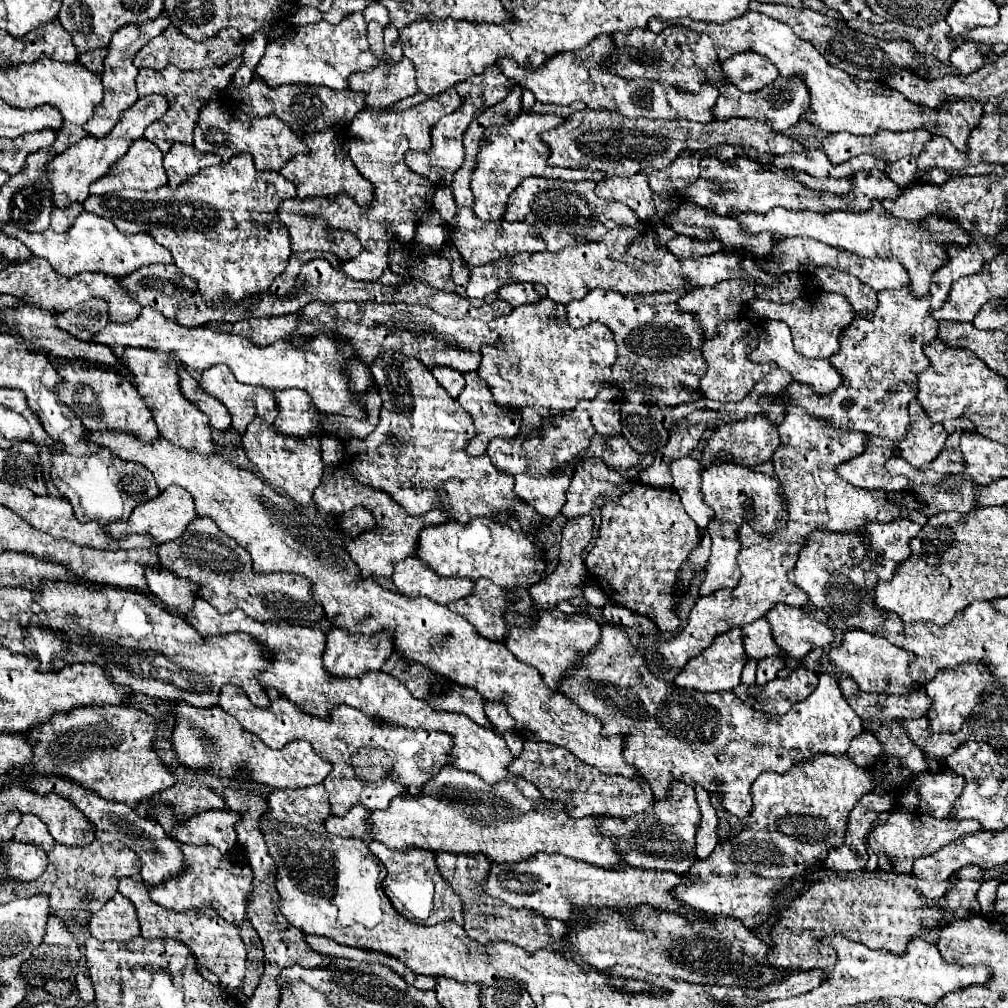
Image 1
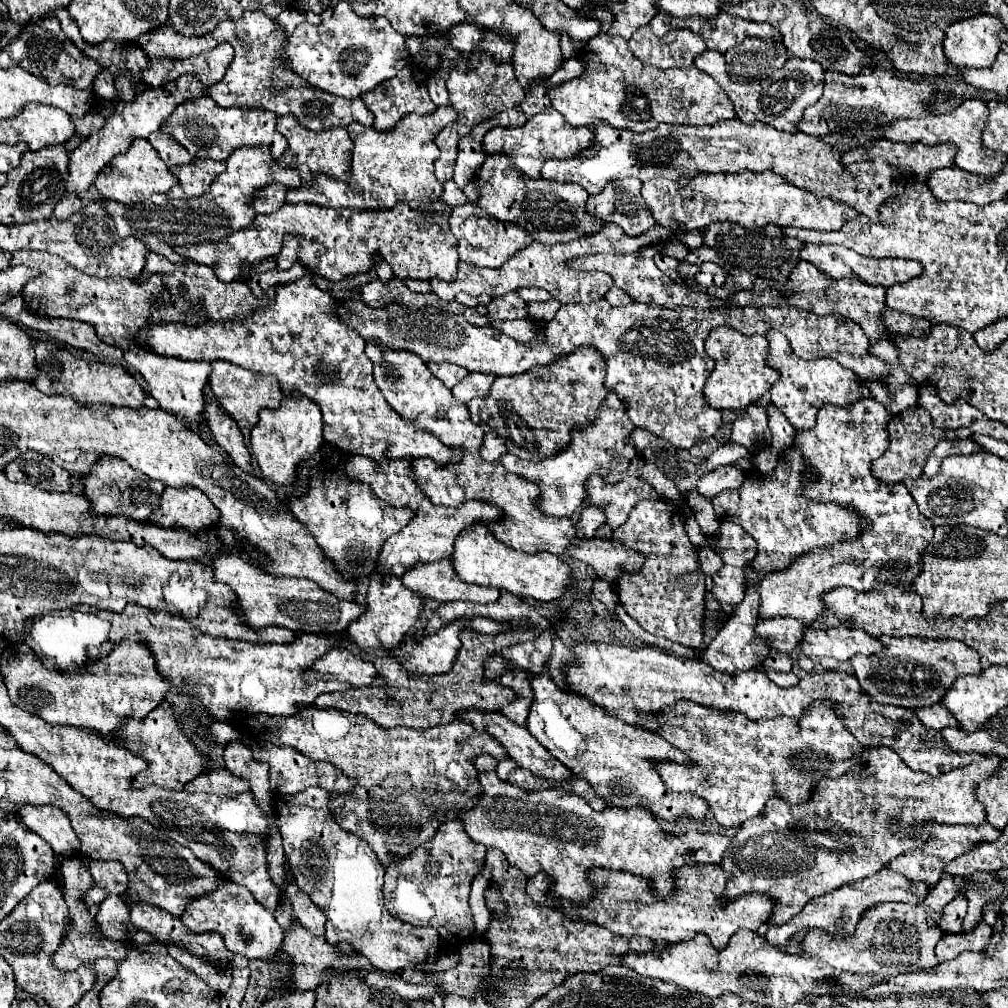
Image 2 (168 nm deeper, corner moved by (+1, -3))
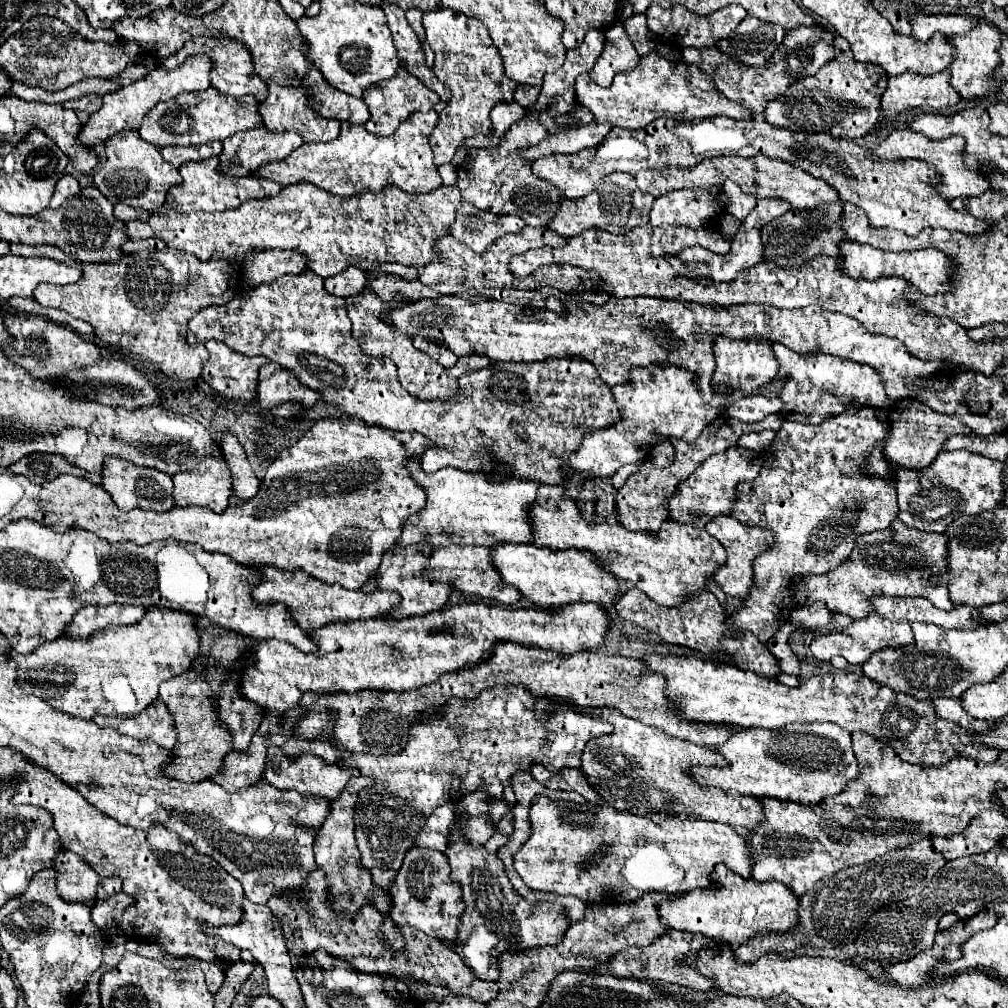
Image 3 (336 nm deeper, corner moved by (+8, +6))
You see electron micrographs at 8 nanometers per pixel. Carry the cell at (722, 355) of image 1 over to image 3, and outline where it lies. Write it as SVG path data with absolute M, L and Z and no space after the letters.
M718 338L714 342L714 356L716 356L716 372L712 378L712 384L726 384L732 390L752 394L760 386L768 384L778 376L778 360L774 356L774 350L768 342L734 342L730 338Z

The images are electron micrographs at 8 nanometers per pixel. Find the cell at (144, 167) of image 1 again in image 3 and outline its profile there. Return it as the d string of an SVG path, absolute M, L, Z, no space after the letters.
M122 130L106 140L106 158L94 170L94 182L112 204L124 202L136 210L156 210L166 202L166 192L182 184L182 176L162 158L154 144L144 142L138 132Z

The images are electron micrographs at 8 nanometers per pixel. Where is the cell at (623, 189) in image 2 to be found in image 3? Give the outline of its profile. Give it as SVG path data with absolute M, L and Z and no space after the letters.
M614 172L606 178L602 178L602 182L598 182L598 186L594 186L594 190L586 198L580 198L580 200L564 198L560 202L558 212L548 222L548 228L566 238L582 234L584 230L588 230L592 226L598 226L610 234L628 234L632 228L648 224L648 214L650 214L652 202L654 202L654 196L638 190L634 176Z

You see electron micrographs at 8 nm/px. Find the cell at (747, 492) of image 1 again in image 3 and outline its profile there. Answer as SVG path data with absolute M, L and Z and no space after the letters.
M848 410L840 416L828 418L826 422L812 426L784 420L782 428L776 434L774 444L766 452L766 462L762 464L760 476L754 482L744 482L742 490L738 490L738 502L734 502L734 518L748 526L768 526L774 530L778 538L778 546L774 550L760 554L754 560L754 586L744 606L740 606L730 618L730 630L750 630L760 638L760 642L768 642L782 622L790 618L790 610L798 606L792 584L798 578L810 578L826 574L838 568L854 548L858 536L886 530L898 514L896 502L896 470L900 466L890 464L890 478L884 480L880 476L868 474L862 464L872 454L874 448L884 448L890 434L890 418L880 416L874 410Z

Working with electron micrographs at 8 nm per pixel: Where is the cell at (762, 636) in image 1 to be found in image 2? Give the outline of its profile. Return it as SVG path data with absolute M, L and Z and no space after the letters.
M779 617L779 619L765 619L755 627L757 637L761 637L771 651L781 651L781 653L793 653L797 647L797 641L801 639L801 631L807 625L789 619L789 617Z

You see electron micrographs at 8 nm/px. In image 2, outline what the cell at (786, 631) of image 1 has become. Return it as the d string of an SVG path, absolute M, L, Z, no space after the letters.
M807 627L799 639L797 649L811 659L835 657L837 661L849 661L855 653L871 655L881 651L881 643L861 629Z

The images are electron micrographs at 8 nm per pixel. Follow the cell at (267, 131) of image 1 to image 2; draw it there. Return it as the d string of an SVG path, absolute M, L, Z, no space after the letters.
M209 95L201 99L187 101L179 105L171 115L169 121L163 123L163 129L173 133L177 141L193 155L193 157L209 157L215 161L227 161L227 157L243 147L243 145L267 145L271 149L273 159L279 159L287 149L287 139L277 131L277 115L273 111L261 109L239 109L239 107L221 107Z

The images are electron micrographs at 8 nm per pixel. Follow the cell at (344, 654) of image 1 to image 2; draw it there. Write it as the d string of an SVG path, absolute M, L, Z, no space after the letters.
M371 575L369 591L367 591L367 607L371 607L373 611L363 613L357 621L353 621L347 627L347 637L363 653L369 653L371 649L395 649L397 645L401 645L407 631L415 625L423 603L421 603L421 597L413 595L413 591L403 589L403 585L397 577L393 577L393 575Z

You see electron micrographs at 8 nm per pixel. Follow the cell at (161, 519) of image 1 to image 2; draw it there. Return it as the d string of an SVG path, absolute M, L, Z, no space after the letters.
M165 487L159 507L149 515L147 523L157 527L185 529L189 533L205 531L217 519L217 511L213 511L213 503L209 503L203 491L195 487L187 489L171 489Z

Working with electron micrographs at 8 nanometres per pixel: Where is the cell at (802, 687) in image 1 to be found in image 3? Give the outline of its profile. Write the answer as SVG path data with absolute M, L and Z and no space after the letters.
M650 654L644 658L646 664L654 672L662 672L668 686L666 694L678 702L688 718L694 718L698 722L726 722L726 724L738 724L742 728L758 726L758 728L782 728L786 724L794 722L834 722L840 728L848 732L866 732L874 734L878 738L884 738L900 758L912 764L922 766L942 766L958 756L980 760L980 762L996 762L1000 756L1000 750L994 746L986 746L972 730L966 730L954 722L942 720L936 714L936 708L930 700L916 700L910 698L910 694L900 694L894 690L888 690L886 686L880 686L872 682L866 676L858 676L852 672L828 672L822 676L812 676L806 682L802 682L798 688L784 686L780 682L770 682L770 678L758 678L756 674L750 674L750 670L738 670L736 666L728 664L716 664L710 660L700 660L692 656L660 656Z

